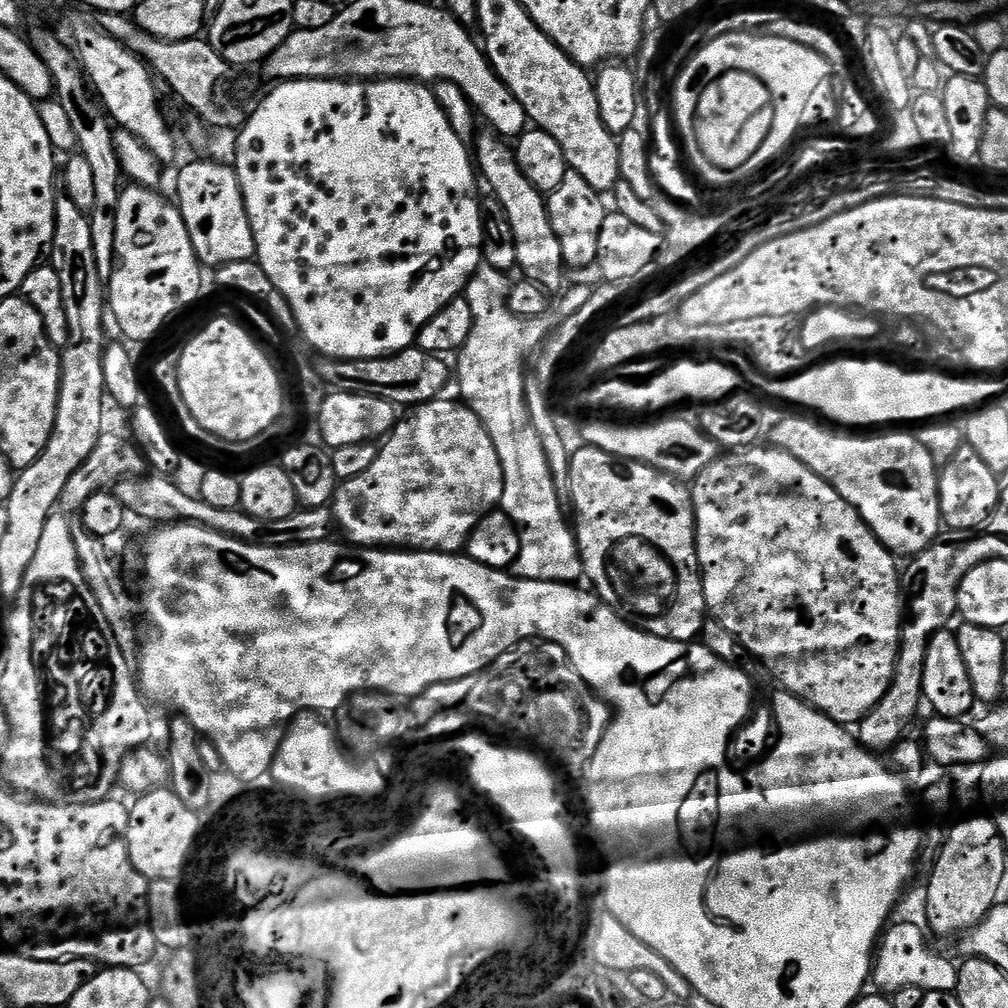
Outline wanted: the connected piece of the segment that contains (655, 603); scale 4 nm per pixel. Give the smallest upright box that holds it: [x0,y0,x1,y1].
[627,542,709,641]

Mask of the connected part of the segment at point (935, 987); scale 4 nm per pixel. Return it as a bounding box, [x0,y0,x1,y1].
[874,924,960,994]

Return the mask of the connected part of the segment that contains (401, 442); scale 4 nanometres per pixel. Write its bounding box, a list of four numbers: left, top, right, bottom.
[334,398,504,553]

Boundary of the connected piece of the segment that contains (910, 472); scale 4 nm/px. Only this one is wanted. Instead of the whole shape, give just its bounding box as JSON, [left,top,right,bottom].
[770,415,942,558]

